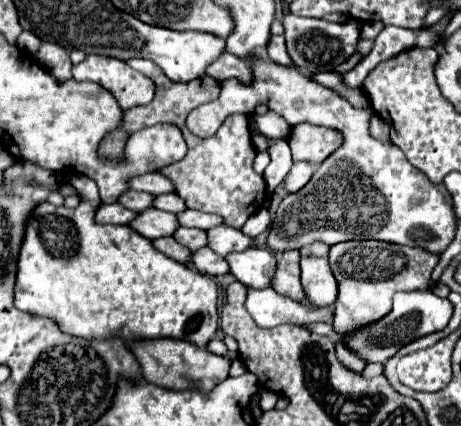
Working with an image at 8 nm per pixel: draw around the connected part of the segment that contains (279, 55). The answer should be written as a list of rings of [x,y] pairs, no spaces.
[[[283,35],[271,36],[269,44],[267,45],[267,54],[275,64],[293,66],[293,60],[289,58],[289,54],[285,50],[285,38],[283,38]]]

